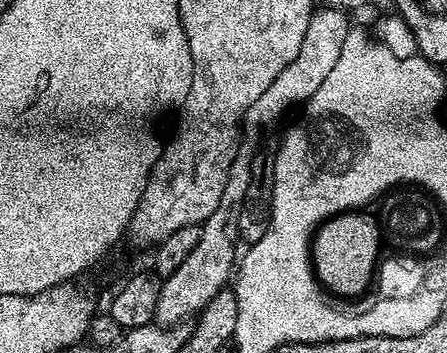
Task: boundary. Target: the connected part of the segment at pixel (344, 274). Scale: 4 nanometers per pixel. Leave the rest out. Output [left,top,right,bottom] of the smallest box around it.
[317,208,381,300]

